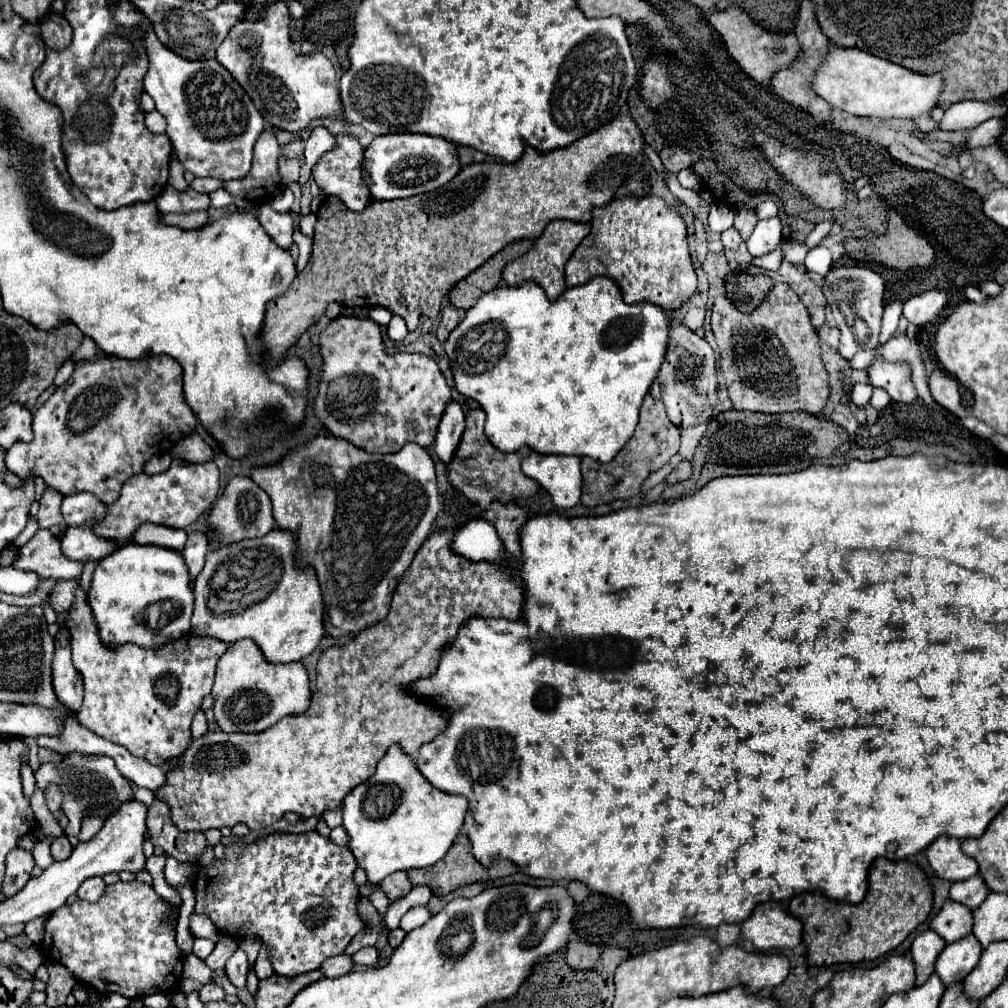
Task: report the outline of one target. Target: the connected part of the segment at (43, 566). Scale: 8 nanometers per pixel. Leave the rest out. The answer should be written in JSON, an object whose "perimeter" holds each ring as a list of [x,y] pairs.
{"perimeter":[[[40,529],[26,545],[18,549],[12,567],[34,571],[40,579],[78,579],[84,563],[64,557],[58,535],[52,535],[48,529]]]}

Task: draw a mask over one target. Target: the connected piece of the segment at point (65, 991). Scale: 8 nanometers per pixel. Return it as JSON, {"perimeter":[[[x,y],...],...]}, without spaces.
{"perimeter":[[[46,961],[44,965],[50,973],[50,983],[46,987],[46,1005],[48,1007],[64,1007],[66,997],[70,995],[72,987],[76,985],[76,979],[64,965],[60,965],[56,961]]]}

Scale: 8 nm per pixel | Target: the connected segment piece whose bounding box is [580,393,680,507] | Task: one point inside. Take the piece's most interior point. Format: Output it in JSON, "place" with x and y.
{"place":[656,439]}

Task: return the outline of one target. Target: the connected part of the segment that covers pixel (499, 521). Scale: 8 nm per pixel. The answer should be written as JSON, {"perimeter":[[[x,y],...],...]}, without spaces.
{"perimeter":[[[492,503],[488,511],[484,511],[482,515],[484,519],[488,519],[490,523],[496,525],[500,539],[506,545],[506,551],[512,553],[514,557],[520,557],[520,541],[518,541],[518,533],[520,527],[526,523],[528,519],[528,511],[518,507],[516,503],[510,505],[502,505],[502,503]]]}

